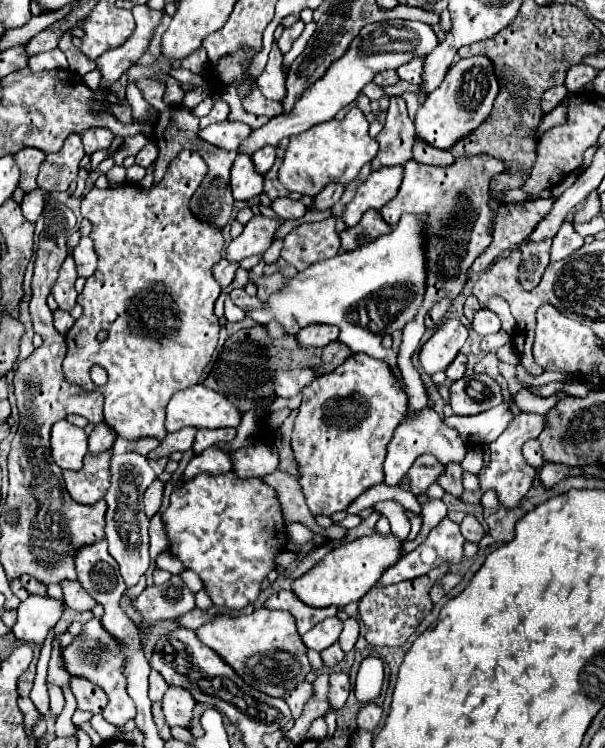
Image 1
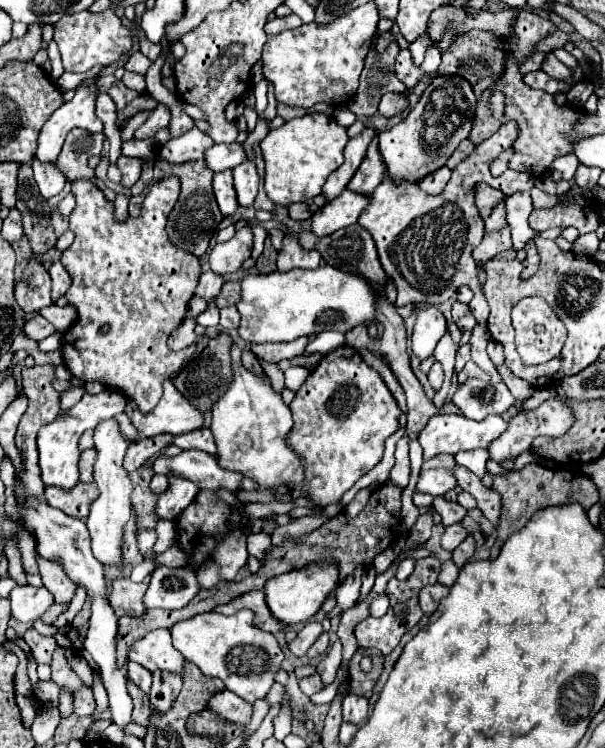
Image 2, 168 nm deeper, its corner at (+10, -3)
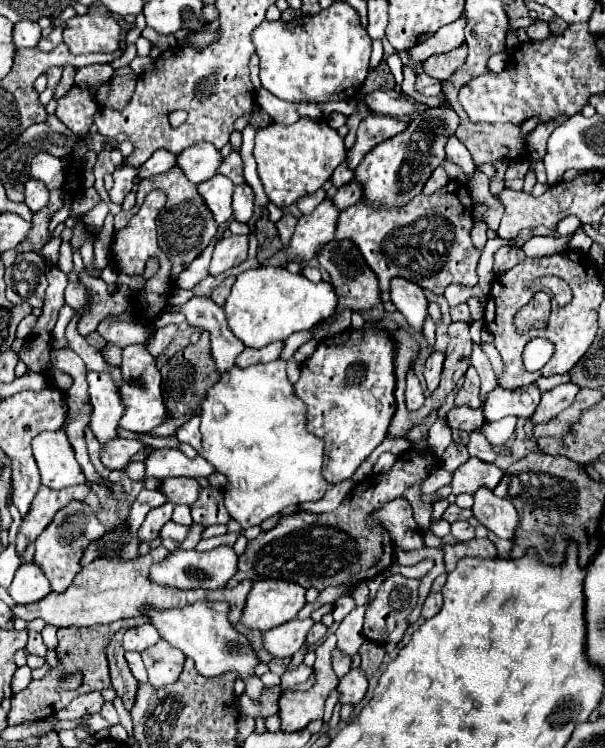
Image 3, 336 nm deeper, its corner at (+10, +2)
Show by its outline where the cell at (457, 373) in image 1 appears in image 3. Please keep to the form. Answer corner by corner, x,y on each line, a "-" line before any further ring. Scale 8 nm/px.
432,352
432,356
426,362
426,370
424,370
424,378
426,378
426,386
430,392
434,392
440,384
440,374
442,374
442,362
444,362
444,354
442,352

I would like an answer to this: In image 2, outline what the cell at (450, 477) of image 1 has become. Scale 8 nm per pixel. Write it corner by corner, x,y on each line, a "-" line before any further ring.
434,497
434,509
442,515
444,527
448,527
452,523
460,523
462,517
466,515
466,509
460,503
446,501
446,497

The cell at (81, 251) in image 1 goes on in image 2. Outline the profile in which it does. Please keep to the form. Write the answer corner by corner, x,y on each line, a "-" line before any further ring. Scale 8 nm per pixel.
60,261
52,263
50,275
52,275
52,299
56,301
60,295
64,295
68,291
68,287
72,285
72,277

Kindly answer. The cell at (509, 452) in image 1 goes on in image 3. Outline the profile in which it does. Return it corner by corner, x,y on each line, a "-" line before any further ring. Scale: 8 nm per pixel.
570,382
570,384
556,386
550,392
544,392
542,394
542,402
540,402
536,414
532,416
534,424
544,424
544,422
552,420
554,416
558,416
562,410
566,410
574,402
578,390
580,390
580,386

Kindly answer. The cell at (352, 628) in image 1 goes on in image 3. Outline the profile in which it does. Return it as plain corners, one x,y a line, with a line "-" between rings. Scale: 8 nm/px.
330,634
316,652
316,682
306,692
284,692
278,698
278,716
282,732
300,732
312,720
320,720
324,714
324,704
330,692
338,686
338,676
332,670
330,654
336,648
336,636

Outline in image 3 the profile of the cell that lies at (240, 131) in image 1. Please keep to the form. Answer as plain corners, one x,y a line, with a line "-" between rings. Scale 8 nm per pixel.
154,152
154,154
142,164
142,168
138,170
136,178
138,178
138,180
146,180
146,178
150,178
150,176
168,172
168,170
172,168
172,160
174,160
174,154
170,154
170,152

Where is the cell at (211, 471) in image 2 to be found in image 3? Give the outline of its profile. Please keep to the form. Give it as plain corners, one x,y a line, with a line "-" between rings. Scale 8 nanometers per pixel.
162,448
152,450
146,464
146,476
154,478
168,478
168,476
190,476
190,478
206,478
214,472
212,464
208,464
202,456
188,458
180,450
174,448

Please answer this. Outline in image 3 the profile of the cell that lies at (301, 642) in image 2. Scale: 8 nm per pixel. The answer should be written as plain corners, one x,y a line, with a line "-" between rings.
294,618
286,624
280,624
268,632
264,632
262,634
264,650
268,654
272,654
274,658
292,658
304,644
306,634
312,628
312,624
314,624
312,618
306,618
306,620

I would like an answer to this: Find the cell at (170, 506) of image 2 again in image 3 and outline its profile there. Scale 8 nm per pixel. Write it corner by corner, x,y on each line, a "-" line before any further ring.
170,502
164,504
164,506
158,506
154,510
150,510
148,516
146,516
146,520
144,520
144,524
138,530
140,542
152,542
152,540
156,540
158,534
160,534
160,530
162,530
162,526
166,522
170,522
172,510
174,510
174,504
170,504

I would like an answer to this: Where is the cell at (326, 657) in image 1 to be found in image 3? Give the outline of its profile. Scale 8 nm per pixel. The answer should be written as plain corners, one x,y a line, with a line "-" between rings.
316,622
316,624
310,628
310,632
308,632
308,636
306,636
306,642
308,642
310,646
314,646
314,644
318,644
318,642
322,640
324,634
326,634
326,626
324,626
322,622

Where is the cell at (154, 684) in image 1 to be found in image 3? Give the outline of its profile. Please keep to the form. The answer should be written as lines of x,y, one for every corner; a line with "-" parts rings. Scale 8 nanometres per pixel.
126,652
126,662
128,662
128,666
130,666
130,670
132,670
132,674
134,674
134,678
138,682
146,682
148,680
144,662
142,662
142,658
140,658
138,652

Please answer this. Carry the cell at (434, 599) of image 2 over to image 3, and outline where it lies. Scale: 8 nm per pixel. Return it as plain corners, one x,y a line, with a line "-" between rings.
440,592
430,594
422,606
422,616
428,620
428,618
436,616
440,612
440,608
442,608
442,594

